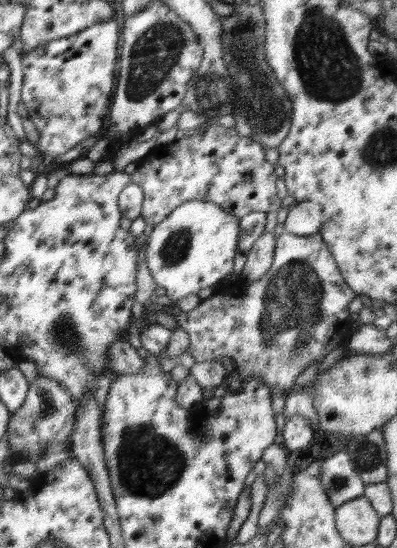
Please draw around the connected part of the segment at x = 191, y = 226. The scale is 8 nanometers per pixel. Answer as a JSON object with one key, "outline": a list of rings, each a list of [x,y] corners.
{"outline":[[[198,199],[182,203],[154,227],[147,239],[145,263],[147,263],[147,269],[151,271],[151,278],[156,283],[156,287],[165,289],[167,297],[175,302],[191,293],[198,294],[201,289],[207,289],[219,283],[233,270],[233,260],[237,257],[239,232],[238,217],[227,213],[219,205]]]}

